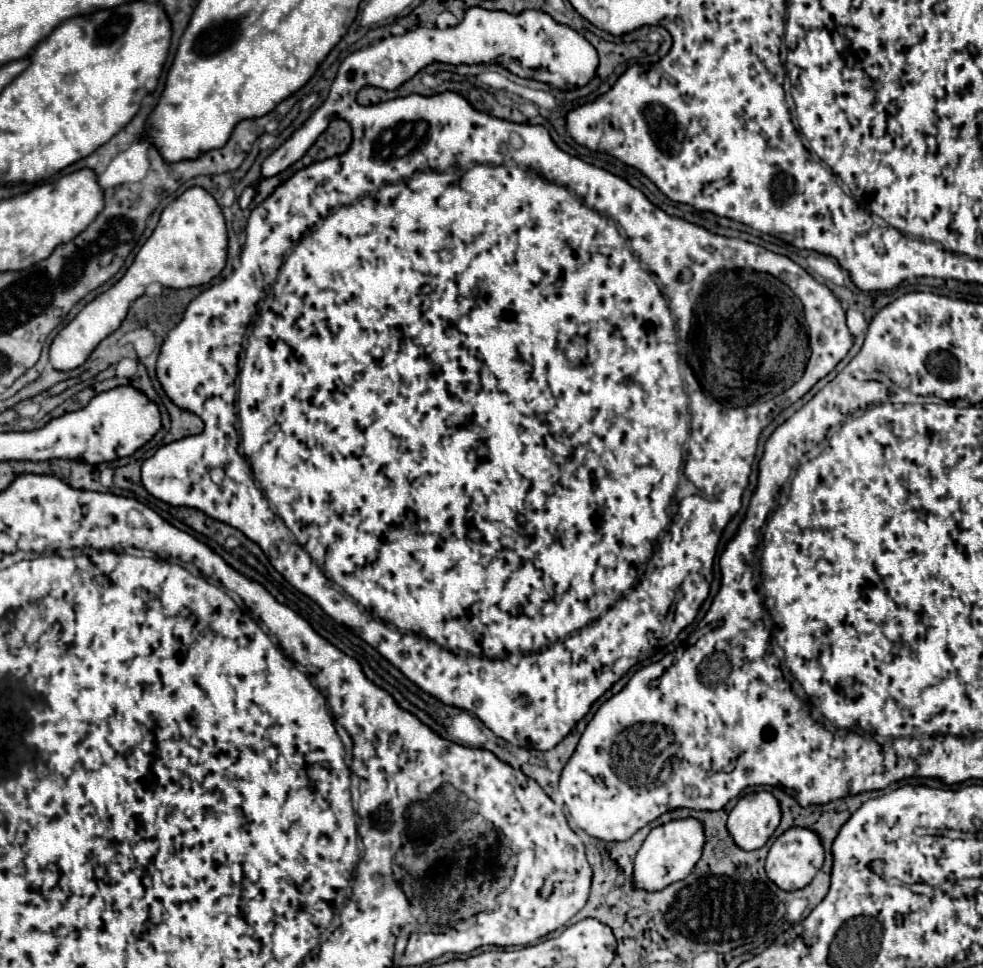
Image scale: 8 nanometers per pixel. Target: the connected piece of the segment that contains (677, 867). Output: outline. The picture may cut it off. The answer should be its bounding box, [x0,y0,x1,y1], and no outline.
[632,818,704,892]

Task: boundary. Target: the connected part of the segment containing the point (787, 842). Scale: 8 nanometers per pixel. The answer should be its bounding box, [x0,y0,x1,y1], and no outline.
[766,828,824,892]

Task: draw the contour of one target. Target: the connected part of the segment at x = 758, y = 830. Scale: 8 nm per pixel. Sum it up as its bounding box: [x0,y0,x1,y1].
[726,790,782,852]

